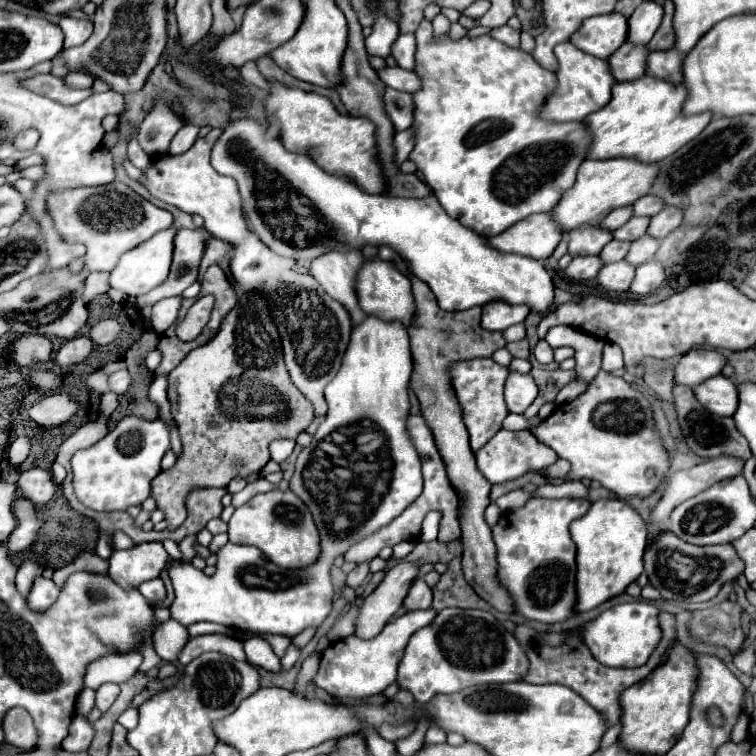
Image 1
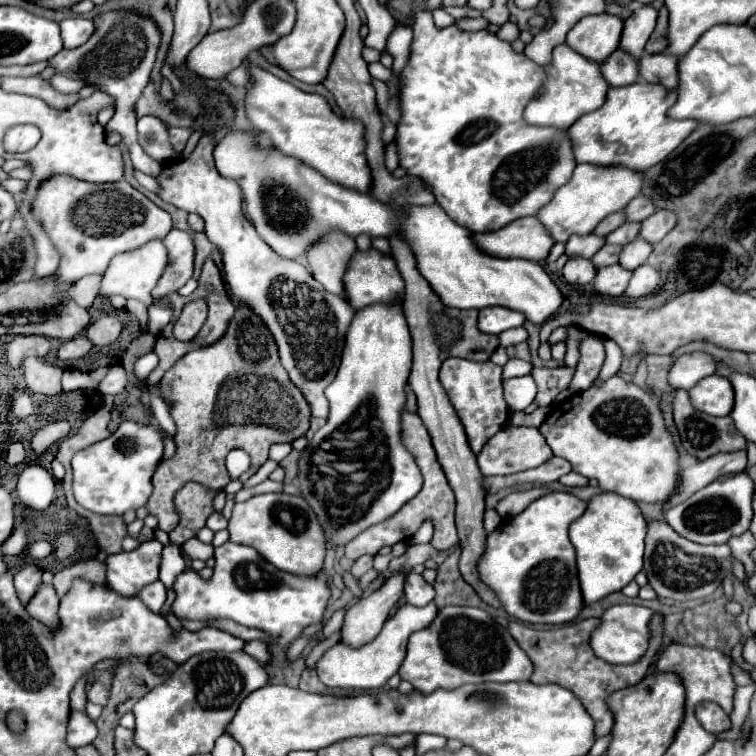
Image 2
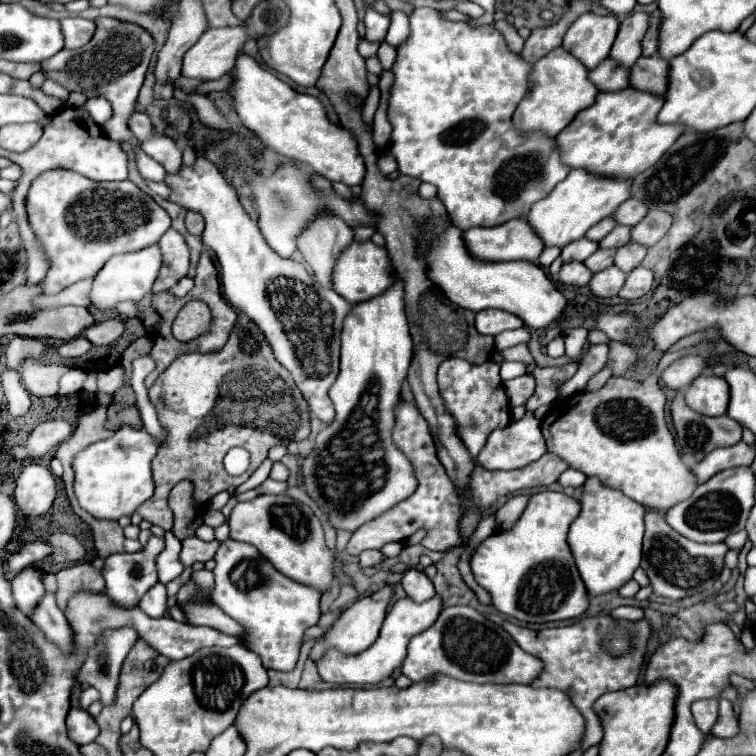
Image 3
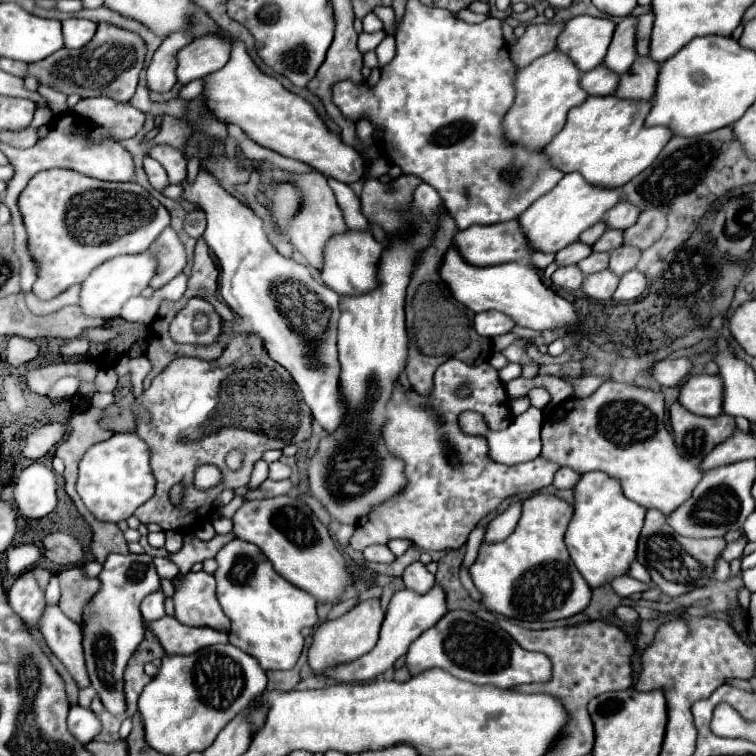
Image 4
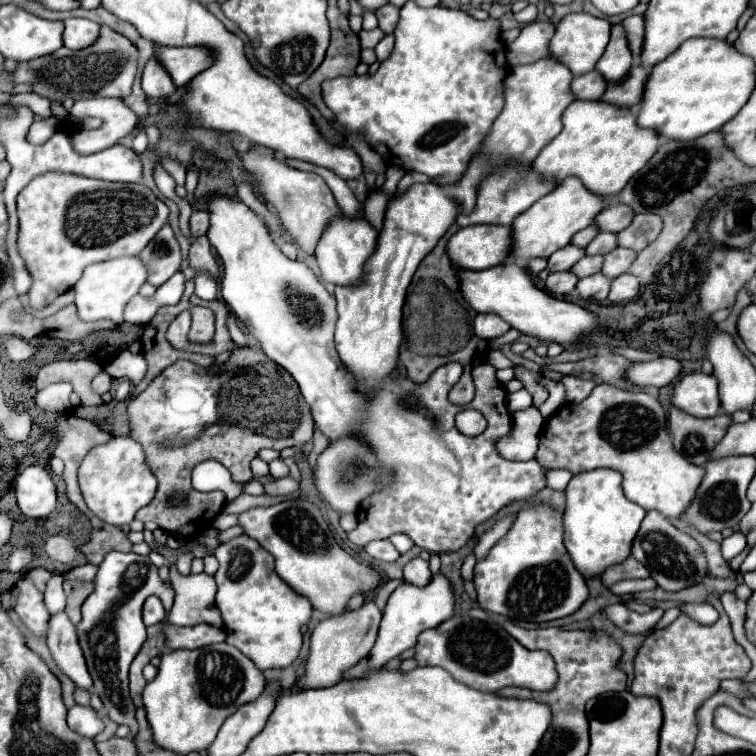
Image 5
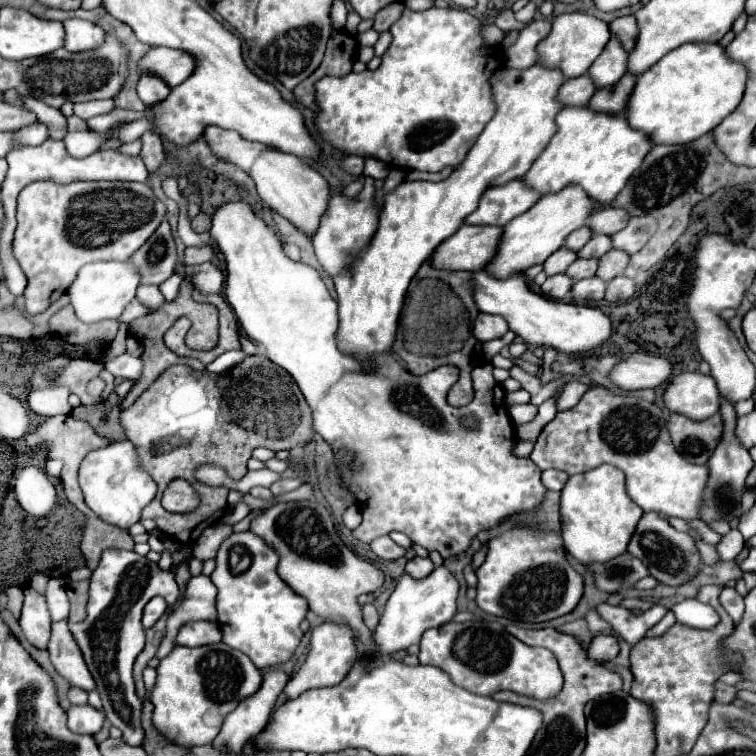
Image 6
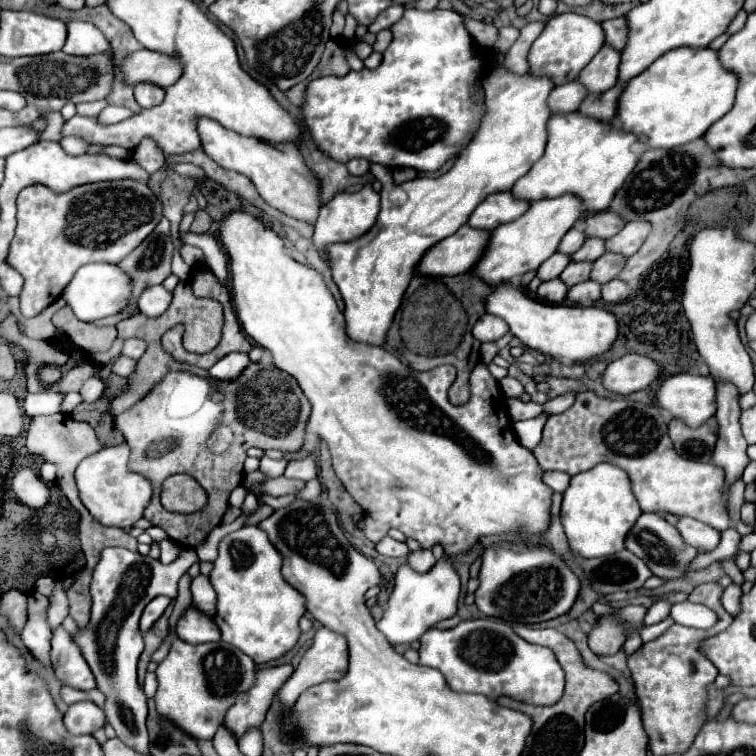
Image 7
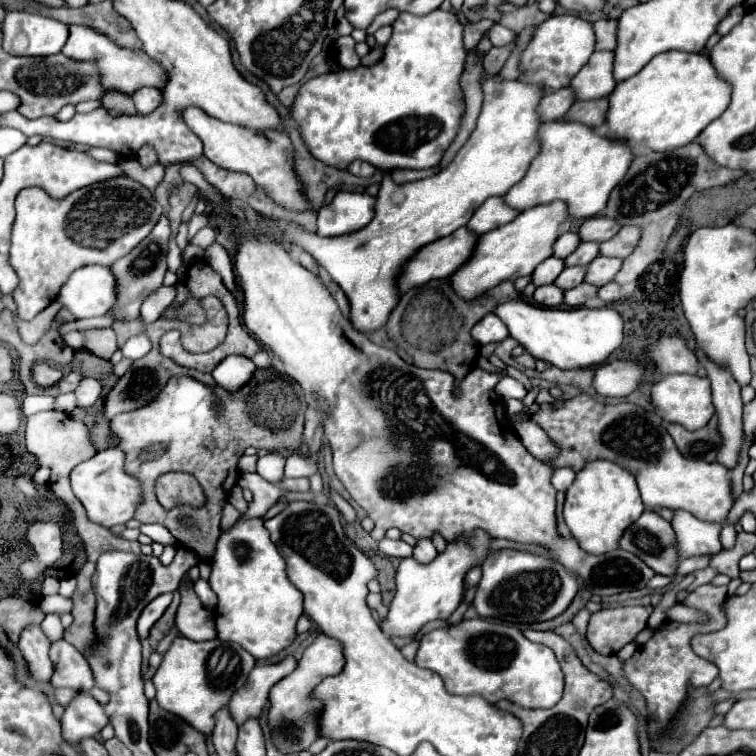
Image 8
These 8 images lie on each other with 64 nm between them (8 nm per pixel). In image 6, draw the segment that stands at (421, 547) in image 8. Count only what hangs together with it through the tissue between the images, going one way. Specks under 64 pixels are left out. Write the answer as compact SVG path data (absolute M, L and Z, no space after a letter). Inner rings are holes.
M416 556L416 558L412 558L412 560L406 564L406 574L410 574L410 576L416 578L416 580L426 578L432 570L434 570L434 566L432 566L432 560L430 560L430 558L420 558L420 556Z

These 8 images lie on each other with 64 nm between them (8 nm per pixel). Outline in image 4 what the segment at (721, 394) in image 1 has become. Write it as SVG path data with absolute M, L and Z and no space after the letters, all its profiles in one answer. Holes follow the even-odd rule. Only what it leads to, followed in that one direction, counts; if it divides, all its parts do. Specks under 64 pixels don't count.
M698 374L690 376L680 386L680 402L692 414L698 416L718 416L722 414L722 398L724 398L724 384L720 376Z

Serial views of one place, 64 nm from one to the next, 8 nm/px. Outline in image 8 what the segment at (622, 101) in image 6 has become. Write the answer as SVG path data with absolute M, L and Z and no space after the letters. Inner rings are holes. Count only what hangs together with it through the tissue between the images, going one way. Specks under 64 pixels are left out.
M608 96L598 100L578 100L564 120L576 120L582 124L588 124L590 128L602 128L606 124L606 112L608 112Z

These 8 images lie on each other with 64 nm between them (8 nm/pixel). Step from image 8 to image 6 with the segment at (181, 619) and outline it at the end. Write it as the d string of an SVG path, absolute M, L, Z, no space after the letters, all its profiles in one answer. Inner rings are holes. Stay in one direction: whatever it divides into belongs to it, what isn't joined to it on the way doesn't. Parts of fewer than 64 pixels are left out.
M196 622L196 624L184 624L184 628L178 630L176 646L206 646L206 644L218 644L222 640L222 630L216 622Z

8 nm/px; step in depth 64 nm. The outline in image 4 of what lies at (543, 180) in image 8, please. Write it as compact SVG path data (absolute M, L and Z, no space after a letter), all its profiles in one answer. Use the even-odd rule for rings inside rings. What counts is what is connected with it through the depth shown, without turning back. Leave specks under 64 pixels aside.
M590 96L584 104L568 112L564 130L546 146L546 154L552 158L552 164L560 168L564 174L580 172L590 184L606 186L606 188L622 188L626 182L630 182L634 176L646 170L658 158L658 154L668 144L668 140L674 136L670 128L664 126L648 128L644 124L650 108L652 102L646 100L624 100L618 96Z

